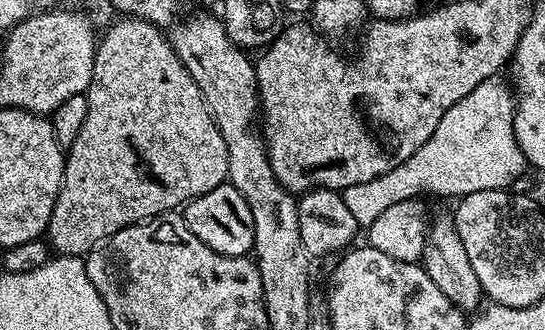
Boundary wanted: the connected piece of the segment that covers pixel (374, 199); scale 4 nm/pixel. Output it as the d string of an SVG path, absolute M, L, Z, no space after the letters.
M495 76L484 80L484 84L476 84L464 100L452 104L452 108L444 112L440 124L436 124L436 132L432 132L428 141L420 144L404 164L392 168L392 172L384 176L376 176L376 180L352 184L341 191L344 204L348 204L348 212L356 216L359 227L369 228L384 208L418 198L421 190L446 198L449 194L461 196L505 190L515 185L513 182L528 170L528 163L514 135L516 94L509 81L500 79Z

